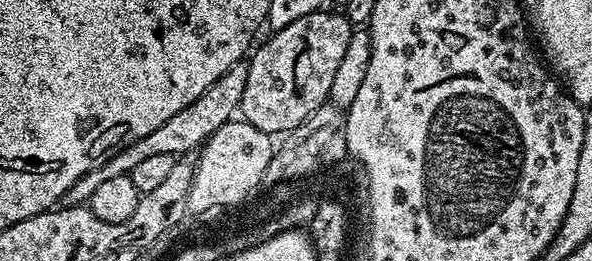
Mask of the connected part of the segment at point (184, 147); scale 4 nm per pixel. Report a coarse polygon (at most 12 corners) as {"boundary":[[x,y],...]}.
{"boundary":[[232,64],[188,108],[88,172],[61,205],[148,156],[194,154],[239,113],[248,70]]}

